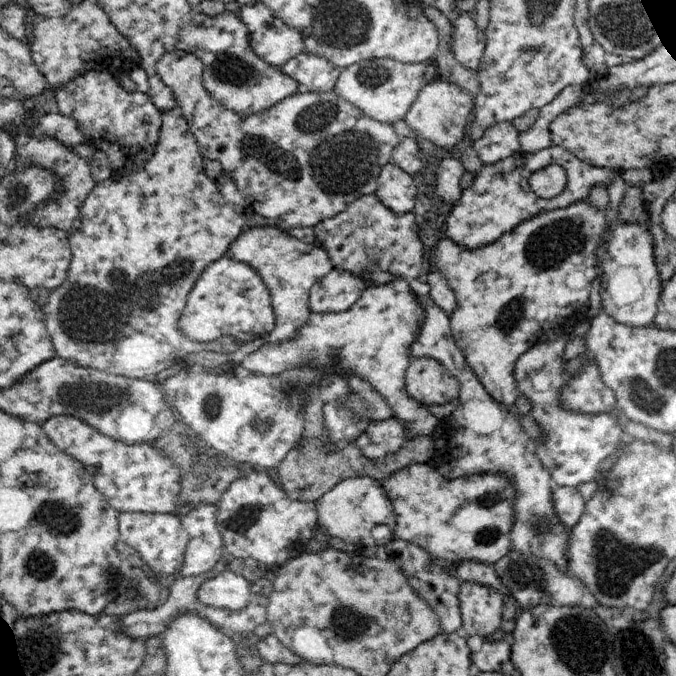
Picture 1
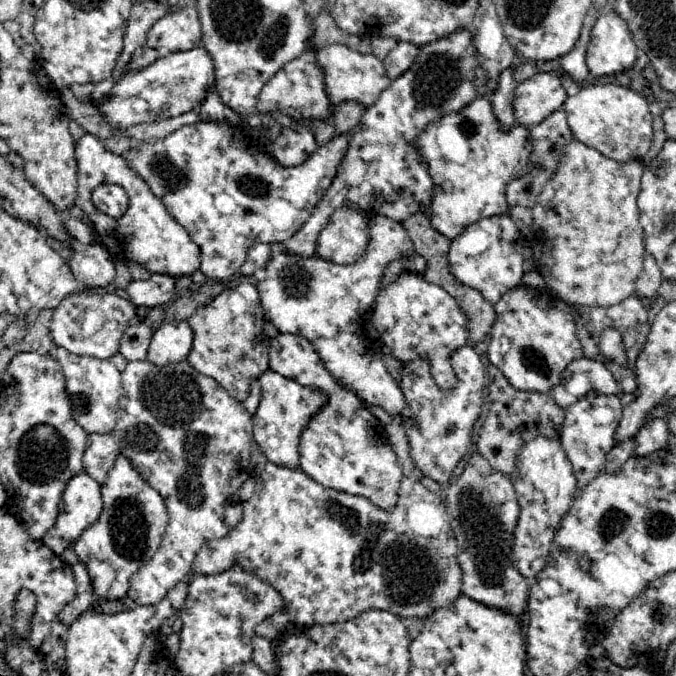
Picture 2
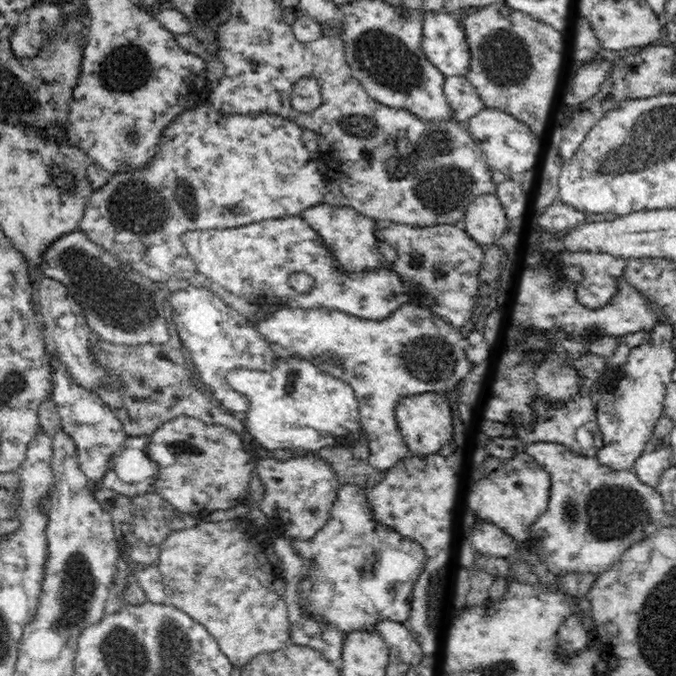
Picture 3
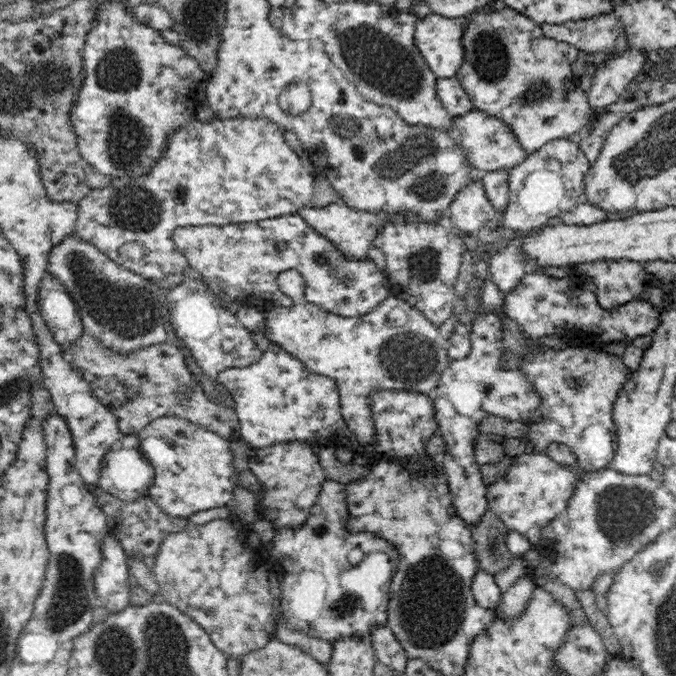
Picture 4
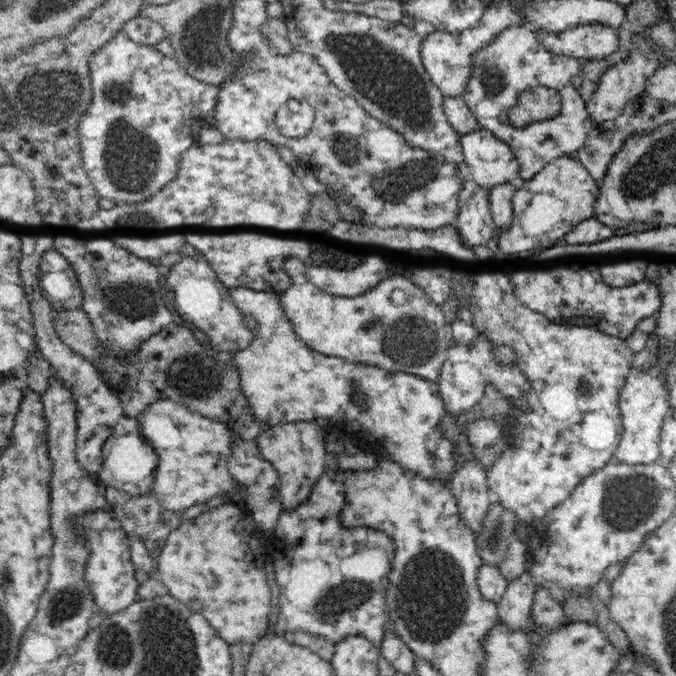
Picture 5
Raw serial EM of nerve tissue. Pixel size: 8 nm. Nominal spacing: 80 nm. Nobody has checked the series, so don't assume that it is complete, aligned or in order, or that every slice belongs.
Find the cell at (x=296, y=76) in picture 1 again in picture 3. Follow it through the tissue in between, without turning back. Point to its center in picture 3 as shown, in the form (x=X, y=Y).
(x=466, y=102)

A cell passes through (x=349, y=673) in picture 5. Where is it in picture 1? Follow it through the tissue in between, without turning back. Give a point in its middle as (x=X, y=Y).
(x=482, y=606)

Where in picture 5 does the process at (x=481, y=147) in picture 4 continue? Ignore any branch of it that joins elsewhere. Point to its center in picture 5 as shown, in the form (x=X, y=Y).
(x=490, y=161)

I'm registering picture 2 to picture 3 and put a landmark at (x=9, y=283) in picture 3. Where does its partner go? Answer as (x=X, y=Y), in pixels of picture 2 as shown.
(x=553, y=597)

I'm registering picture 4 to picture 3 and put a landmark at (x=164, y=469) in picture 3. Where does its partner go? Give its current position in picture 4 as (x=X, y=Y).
(x=156, y=468)

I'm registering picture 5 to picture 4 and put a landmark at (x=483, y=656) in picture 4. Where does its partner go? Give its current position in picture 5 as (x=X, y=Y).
(x=483, y=649)

